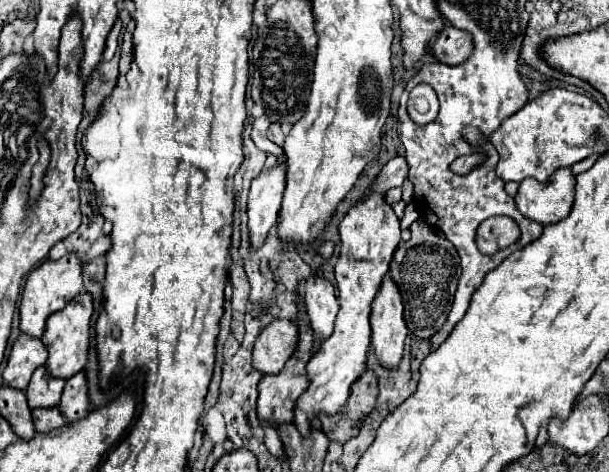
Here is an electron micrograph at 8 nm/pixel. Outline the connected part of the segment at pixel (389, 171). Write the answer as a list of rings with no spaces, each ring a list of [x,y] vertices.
[[[398,156],[398,158],[392,158],[382,170],[380,174],[376,176],[374,184],[372,184],[372,190],[376,192],[386,192],[394,186],[402,186],[404,180],[408,178],[408,162]]]

